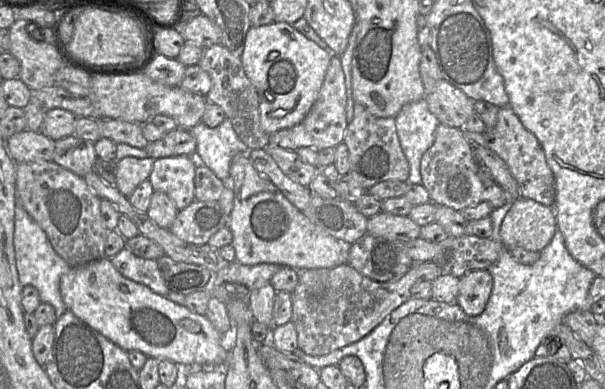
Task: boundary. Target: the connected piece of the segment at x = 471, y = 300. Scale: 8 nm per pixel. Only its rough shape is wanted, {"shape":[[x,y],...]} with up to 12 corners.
{"shape":[[487,269],[459,278],[457,304],[470,316],[486,308],[493,288]]}

